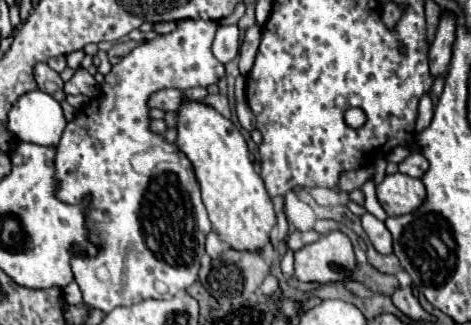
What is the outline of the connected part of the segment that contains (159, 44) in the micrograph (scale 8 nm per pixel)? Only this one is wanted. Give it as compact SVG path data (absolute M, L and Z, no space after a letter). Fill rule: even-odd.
M183 20L177 22L177 28L171 34L153 38L137 46L105 76L105 84L101 88L103 98L95 98L87 106L83 106L83 110L77 112L75 120L67 124L61 136L55 158L57 180L61 182L57 198L67 204L77 204L85 194L91 196L87 226L91 232L91 240L101 248L95 258L73 256L71 260L75 282L83 292L83 300L113 300L113 308L131 306L147 298L169 300L175 294L187 290L197 280L201 256L205 252L205 236L211 232L211 222L201 200L193 166L187 156L177 152L175 144L165 142L163 136L149 130L147 98L151 92L157 92L161 88L217 84L217 80L225 74L223 64L219 64L211 52L217 28L219 24L213 20ZM155 146L163 148L165 152L177 152L179 160L157 164L151 176L137 174L131 168L131 156L137 152L147 152ZM145 236L153 236L153 250L149 250Z

